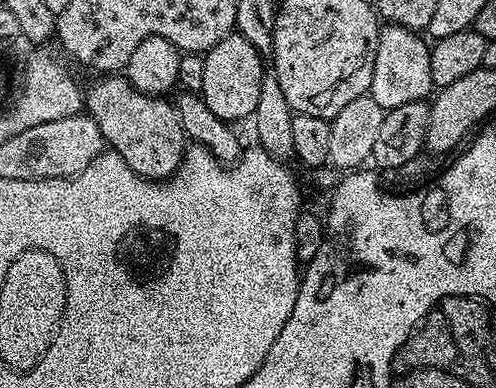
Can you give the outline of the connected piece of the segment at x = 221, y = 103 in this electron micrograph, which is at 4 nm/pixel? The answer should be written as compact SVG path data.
M235 31L203 54L203 58L206 71L199 96L204 99L206 106L218 119L227 123L235 123L243 117L251 118L258 107L262 79L266 76L265 58L245 37Z

